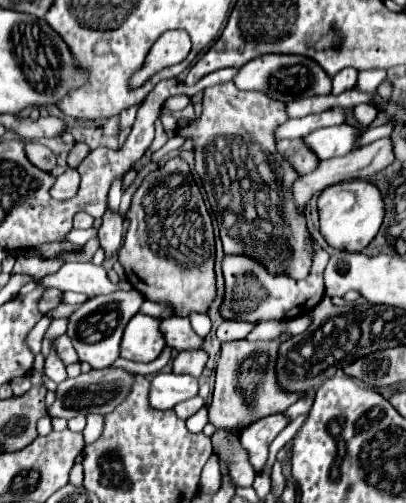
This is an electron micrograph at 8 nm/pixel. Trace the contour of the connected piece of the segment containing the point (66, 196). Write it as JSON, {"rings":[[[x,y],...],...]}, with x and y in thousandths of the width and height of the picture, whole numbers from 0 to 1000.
{"rings":[[[167,334],[153,350],[138,354],[138,366],[128,370],[123,386],[138,398],[172,398],[192,386],[192,370],[197,370],[197,346],[182,334]]]}

